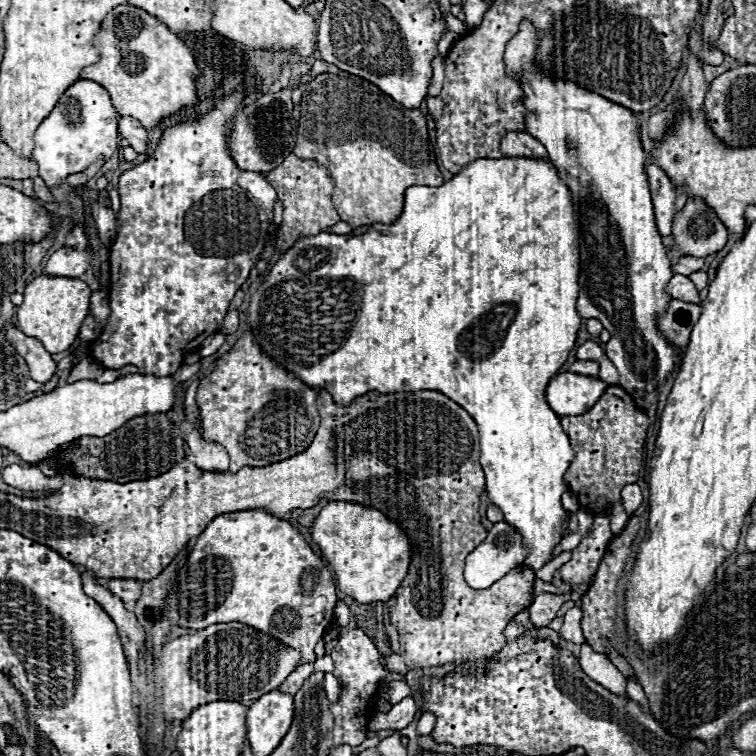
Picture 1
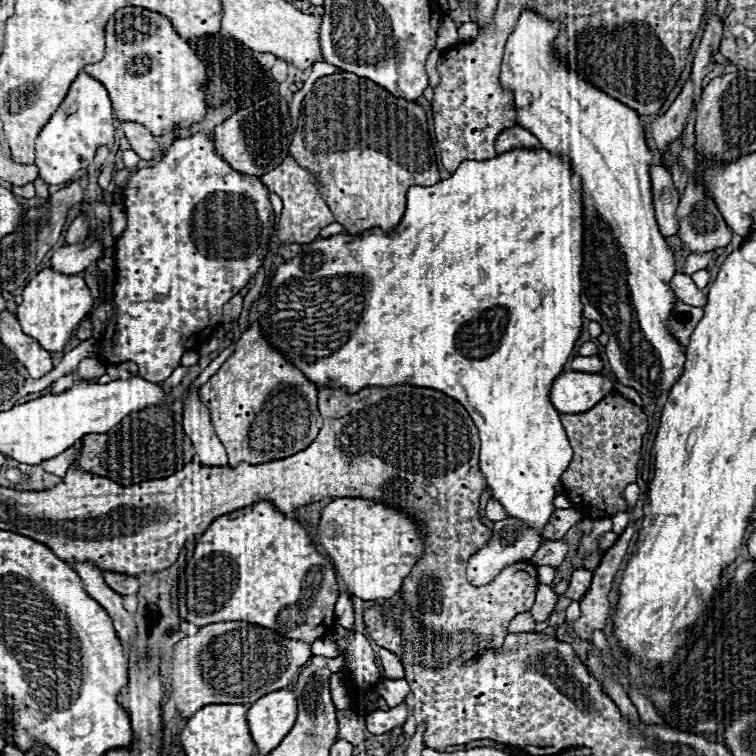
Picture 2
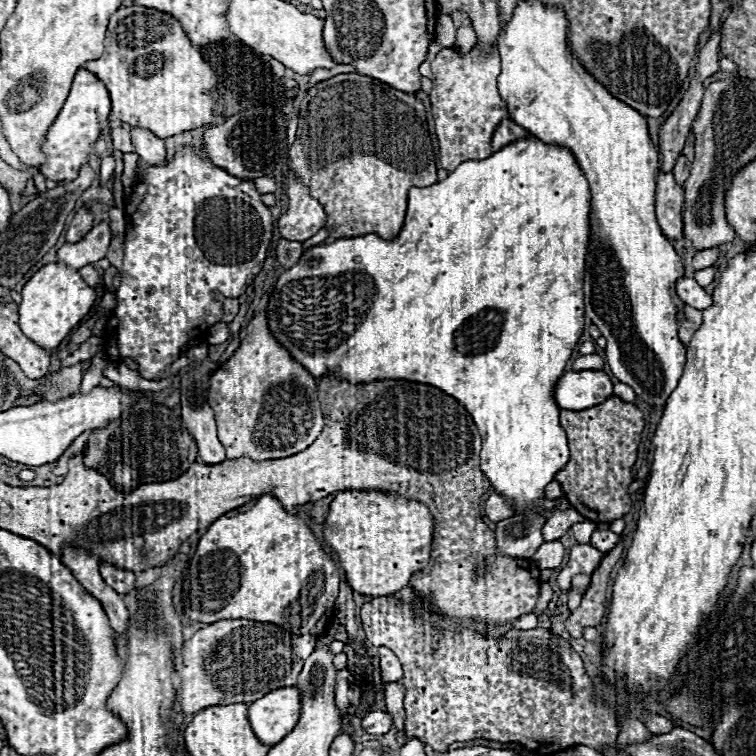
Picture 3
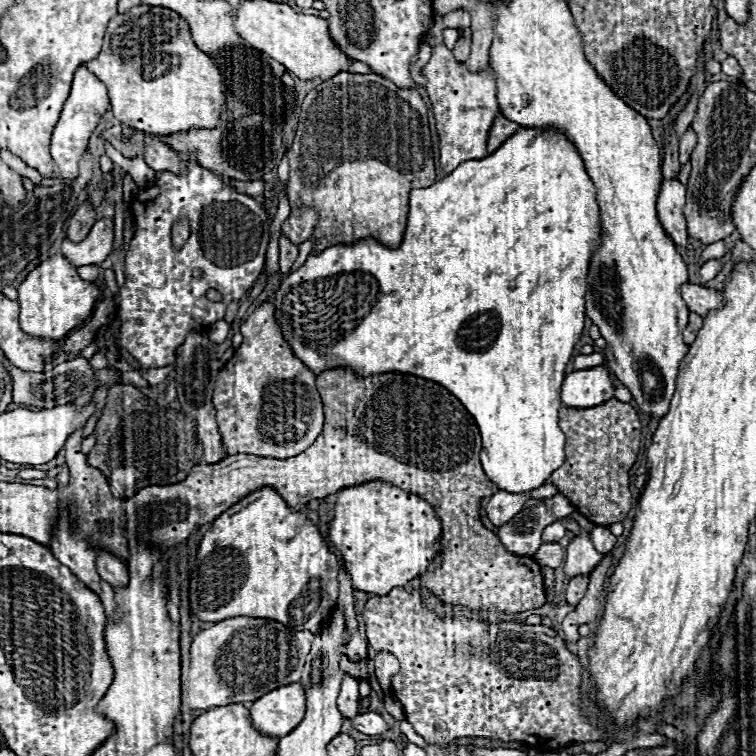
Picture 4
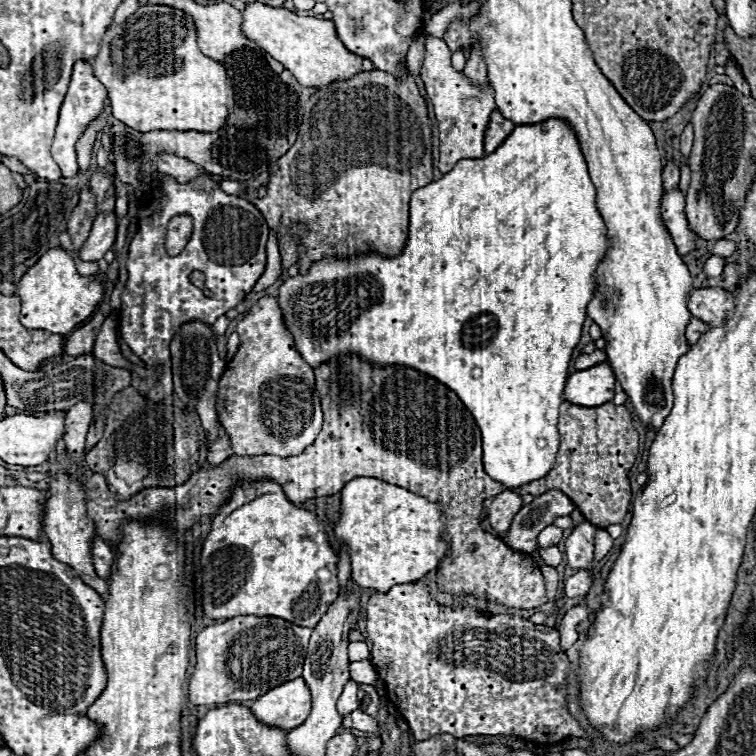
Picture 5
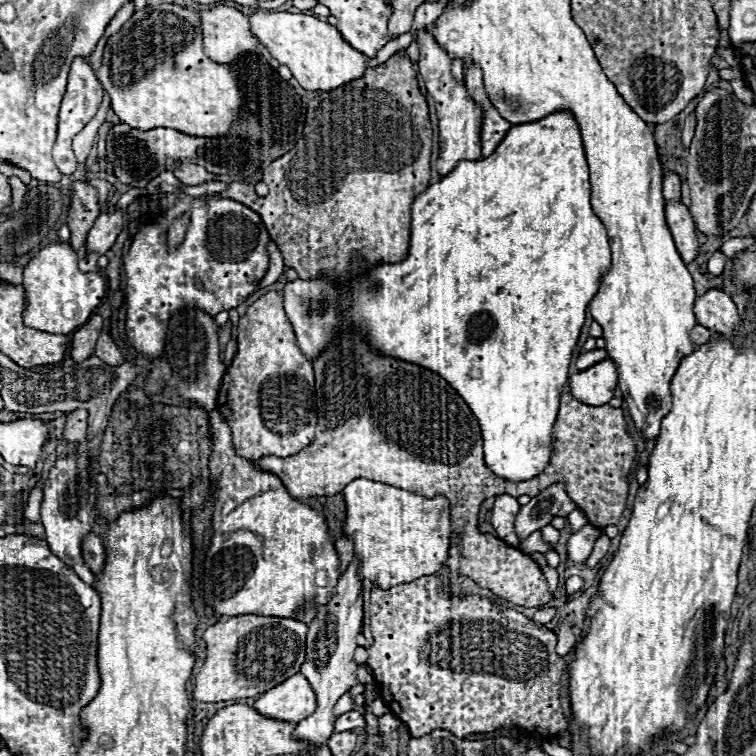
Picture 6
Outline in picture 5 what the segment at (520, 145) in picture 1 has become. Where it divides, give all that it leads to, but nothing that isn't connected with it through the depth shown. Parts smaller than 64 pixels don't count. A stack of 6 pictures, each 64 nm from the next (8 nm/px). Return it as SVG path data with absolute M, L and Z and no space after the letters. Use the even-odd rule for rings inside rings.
M494 112L490 116L490 124L486 128L486 138L484 138L484 152L492 154L508 136L510 132L516 128L516 124L512 124L510 120L504 120L504 116L500 116L500 112Z

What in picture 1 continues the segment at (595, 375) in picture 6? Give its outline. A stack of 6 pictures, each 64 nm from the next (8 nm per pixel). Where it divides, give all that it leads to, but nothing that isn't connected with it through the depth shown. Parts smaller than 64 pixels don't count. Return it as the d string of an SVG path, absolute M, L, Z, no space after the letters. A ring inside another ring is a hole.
M564 372L550 380L546 388L546 400L560 418L580 416L604 394L606 388L608 384L600 378Z

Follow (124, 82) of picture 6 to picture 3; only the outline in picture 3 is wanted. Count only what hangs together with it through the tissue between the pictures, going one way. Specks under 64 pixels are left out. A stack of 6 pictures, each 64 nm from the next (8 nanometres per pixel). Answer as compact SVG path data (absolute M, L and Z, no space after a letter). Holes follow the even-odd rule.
M128 6L116 10L108 24L104 54L94 62L86 62L84 68L106 84L112 100L112 116L130 126L148 128L156 136L168 138L212 122L216 76L210 64L206 64L206 60L202 58L202 54L196 48L192 48L178 20L166 12L142 6Z

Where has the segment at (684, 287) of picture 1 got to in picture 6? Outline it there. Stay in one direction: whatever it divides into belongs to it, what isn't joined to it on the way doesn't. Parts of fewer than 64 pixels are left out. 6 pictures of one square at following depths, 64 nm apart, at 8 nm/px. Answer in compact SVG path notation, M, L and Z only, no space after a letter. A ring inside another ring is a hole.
M716 288L698 296L692 310L698 324L706 326L710 332L720 332L722 336L730 336L740 322L736 304L732 302L730 294Z

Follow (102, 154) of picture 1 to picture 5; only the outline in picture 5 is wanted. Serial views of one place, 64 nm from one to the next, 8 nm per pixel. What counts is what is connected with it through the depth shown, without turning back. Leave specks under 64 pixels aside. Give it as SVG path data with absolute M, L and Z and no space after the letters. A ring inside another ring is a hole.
M76 62L68 94L66 94L66 98L62 102L62 108L60 108L60 120L58 120L58 126L56 126L56 136L54 136L54 142L52 142L52 158L60 166L64 178L70 178L70 176L78 174L76 142L84 134L88 124L100 116L100 112L104 108L104 100L106 100L106 88L96 80L96 76L92 74L90 64L88 62Z

